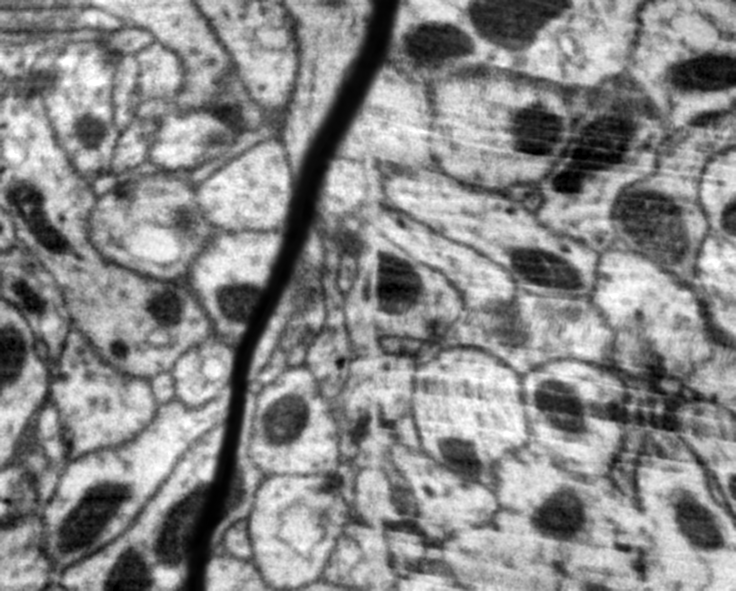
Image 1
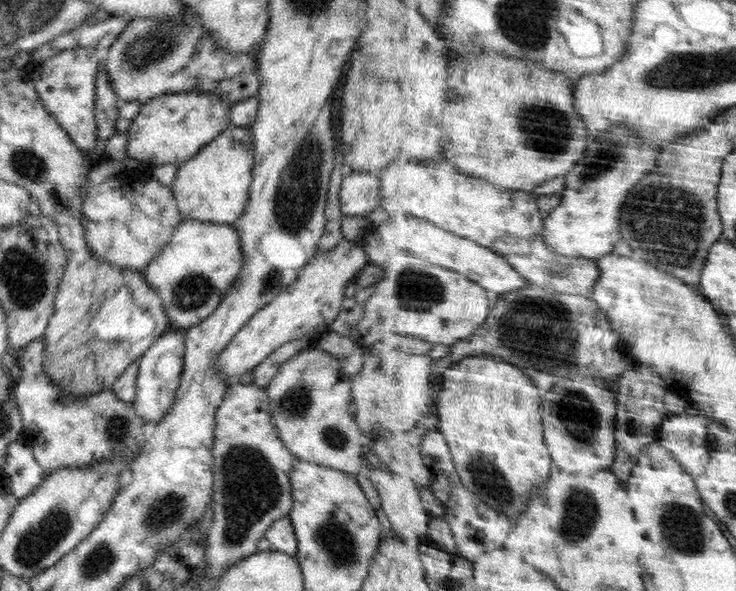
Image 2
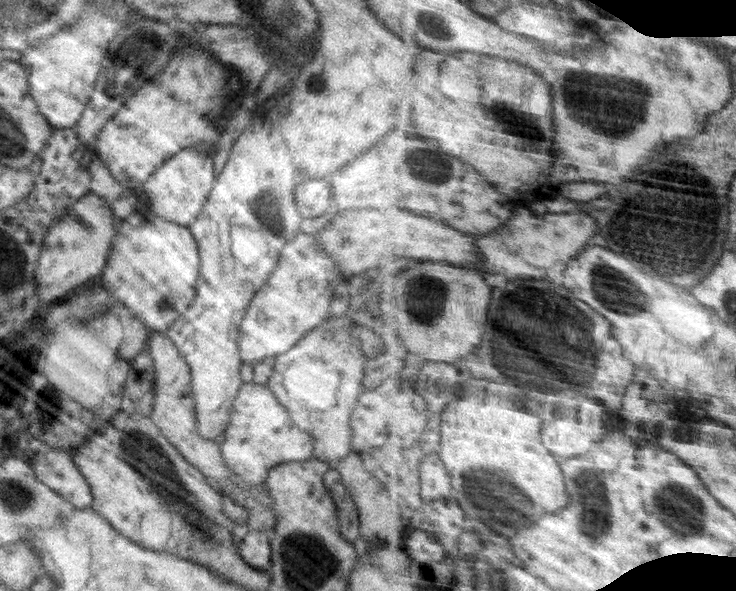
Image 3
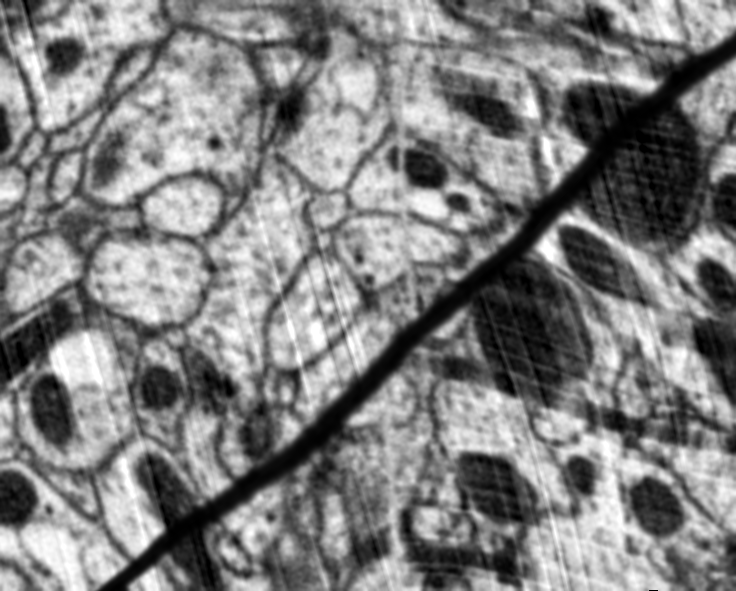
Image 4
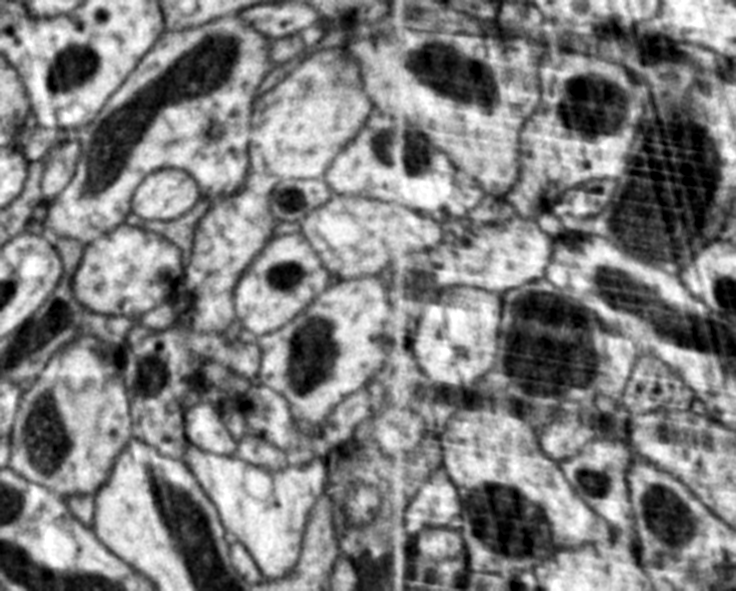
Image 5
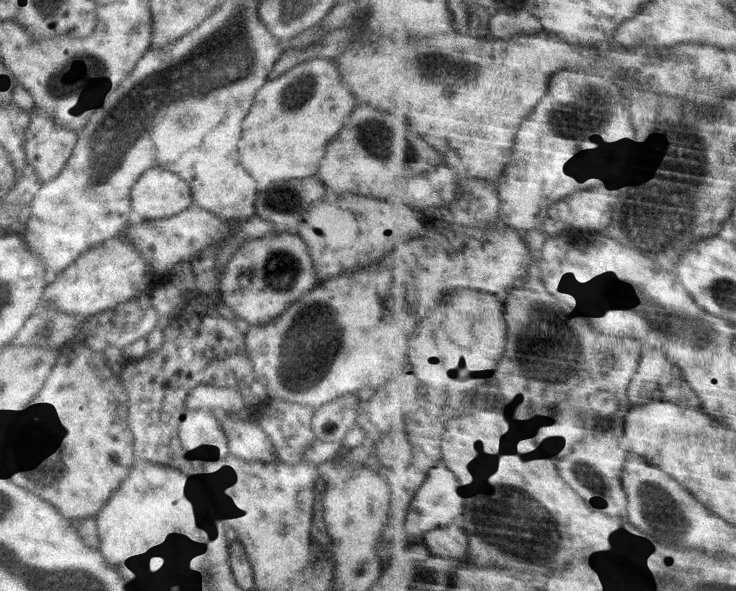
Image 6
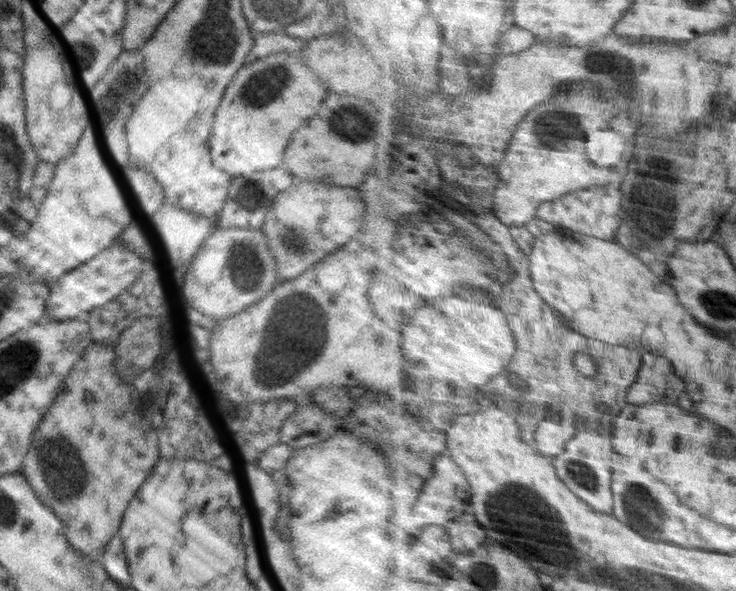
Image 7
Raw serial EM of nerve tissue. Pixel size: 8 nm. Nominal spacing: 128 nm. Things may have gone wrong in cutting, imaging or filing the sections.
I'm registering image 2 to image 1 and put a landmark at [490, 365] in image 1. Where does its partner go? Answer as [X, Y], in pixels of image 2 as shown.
[515, 367]

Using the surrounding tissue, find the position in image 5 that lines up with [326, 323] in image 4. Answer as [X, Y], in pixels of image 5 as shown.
[303, 302]

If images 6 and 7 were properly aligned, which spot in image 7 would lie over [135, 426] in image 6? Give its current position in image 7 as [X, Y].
[158, 412]

